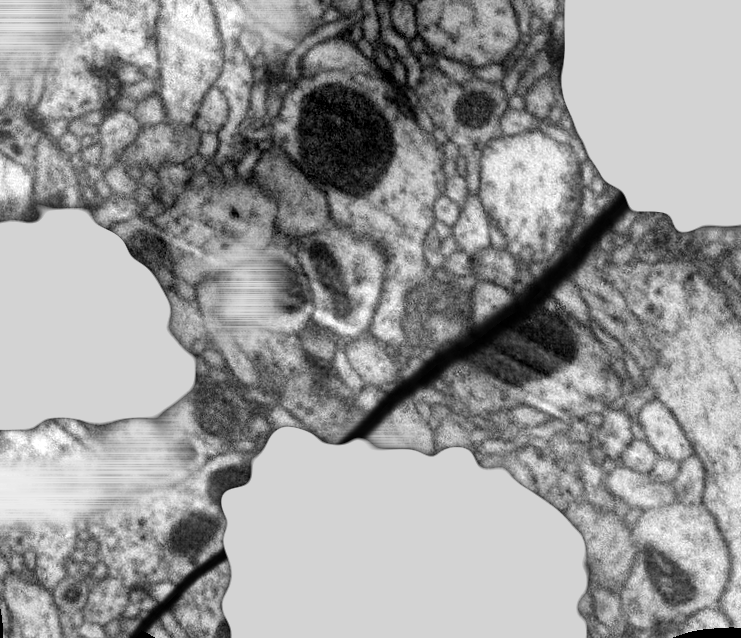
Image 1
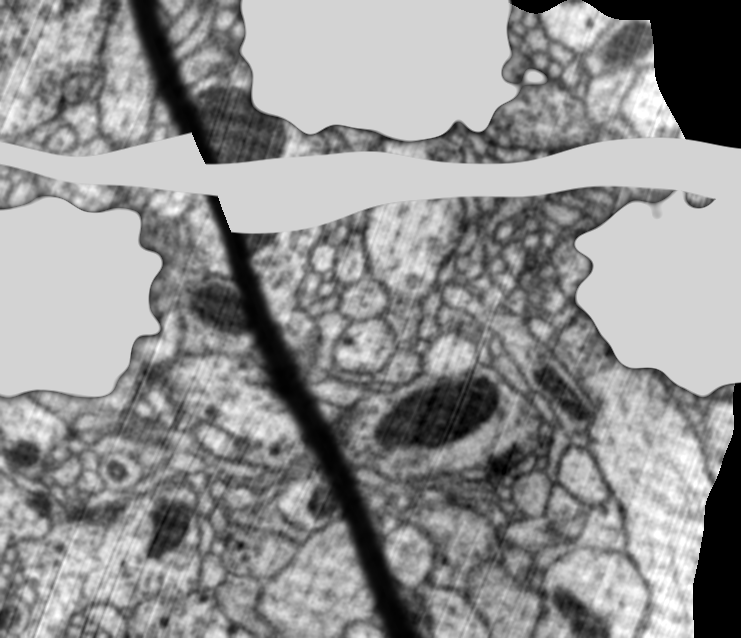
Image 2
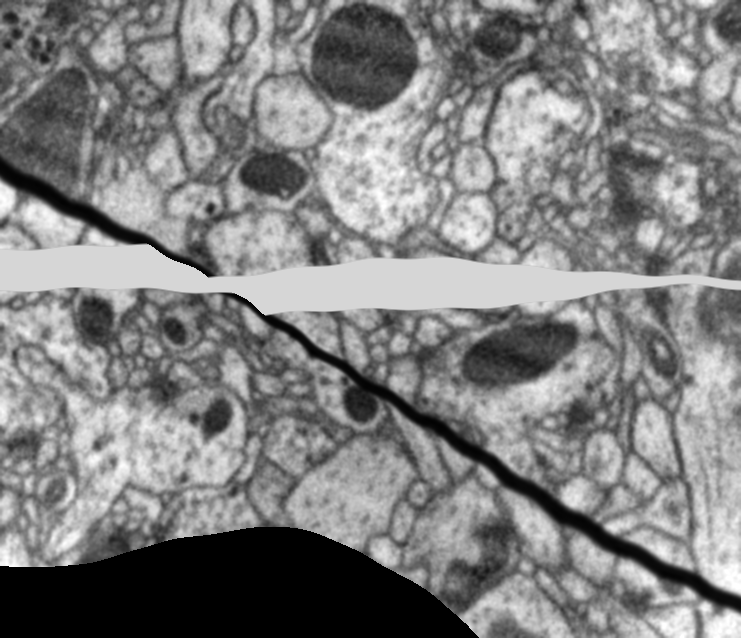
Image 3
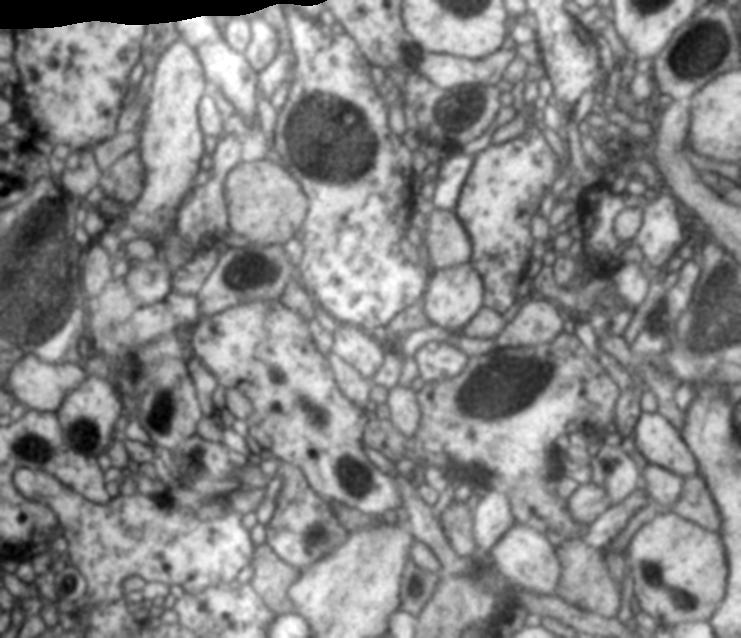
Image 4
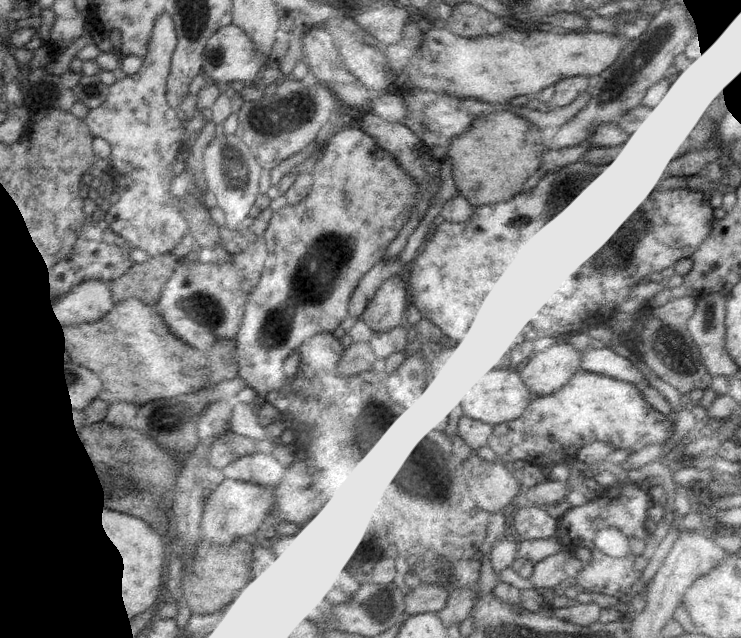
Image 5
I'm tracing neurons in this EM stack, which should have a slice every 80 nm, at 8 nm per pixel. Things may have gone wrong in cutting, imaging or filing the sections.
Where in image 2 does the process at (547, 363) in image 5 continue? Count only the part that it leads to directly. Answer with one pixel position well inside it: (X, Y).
(365, 300)

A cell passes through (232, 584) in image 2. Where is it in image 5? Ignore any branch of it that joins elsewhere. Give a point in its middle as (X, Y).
(144, 281)

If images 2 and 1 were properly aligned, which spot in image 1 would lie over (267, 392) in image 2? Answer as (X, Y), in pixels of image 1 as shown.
(312, 371)

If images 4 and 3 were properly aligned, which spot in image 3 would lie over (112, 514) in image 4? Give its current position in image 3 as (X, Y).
(113, 410)

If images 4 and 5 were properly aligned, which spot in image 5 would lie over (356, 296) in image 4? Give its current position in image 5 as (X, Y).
(436, 280)

